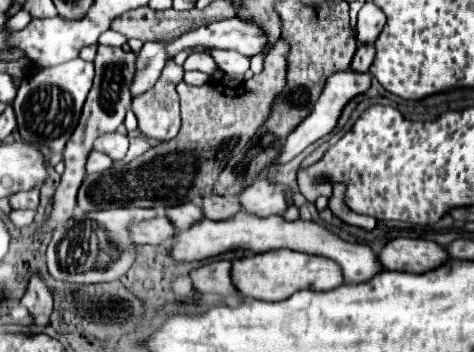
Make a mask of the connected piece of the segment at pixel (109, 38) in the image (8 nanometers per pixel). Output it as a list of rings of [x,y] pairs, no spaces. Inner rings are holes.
[[[111,29],[105,31],[103,37],[99,37],[99,43],[103,43],[103,45],[113,45],[113,47],[121,47],[125,41],[127,41],[125,37],[121,37],[119,33],[115,33],[115,31],[111,31]]]

